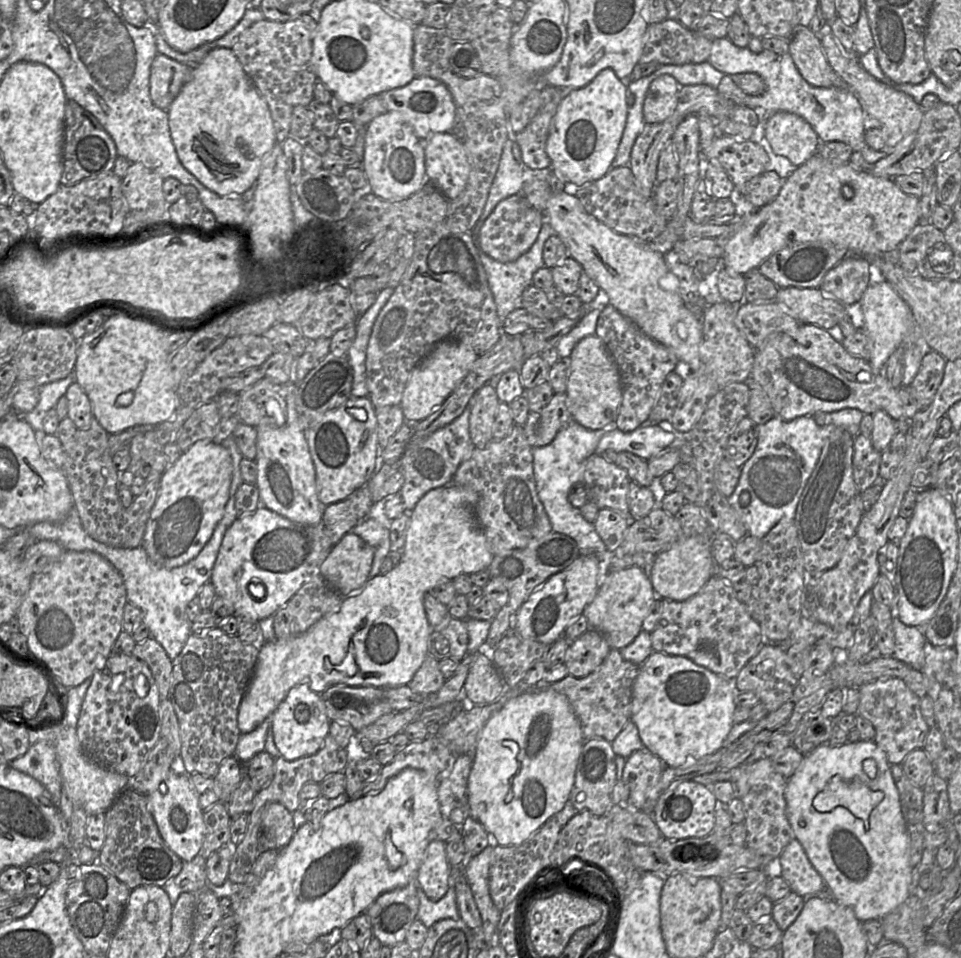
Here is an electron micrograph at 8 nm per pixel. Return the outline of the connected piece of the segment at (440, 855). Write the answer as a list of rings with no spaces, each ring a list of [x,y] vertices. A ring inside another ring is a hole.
[[[434,839],[429,842],[419,867],[416,883],[427,897],[436,902],[452,886],[452,868],[447,862],[446,842]]]

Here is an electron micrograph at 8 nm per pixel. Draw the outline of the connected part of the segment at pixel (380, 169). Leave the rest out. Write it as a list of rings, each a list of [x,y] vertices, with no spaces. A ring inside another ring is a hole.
[[[386,111],[367,125],[362,169],[372,193],[390,202],[407,199],[429,184],[423,141],[415,135],[411,124],[395,111]]]

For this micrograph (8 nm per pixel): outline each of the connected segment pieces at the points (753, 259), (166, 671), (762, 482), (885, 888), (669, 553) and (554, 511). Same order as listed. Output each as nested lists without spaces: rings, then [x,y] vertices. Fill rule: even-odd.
[[[818,153],[784,181],[778,195],[768,204],[758,208],[727,241],[723,254],[723,267],[744,274],[758,268],[773,253],[788,245],[808,241],[830,242],[847,248],[854,255],[873,257],[895,248],[910,234],[920,221],[920,198],[903,192],[893,178],[873,175],[870,170],[856,170],[848,163],[834,165]]]
[[[148,637],[145,641],[135,645],[132,655],[148,665],[158,686],[161,699],[168,697],[173,661],[164,648],[155,639]]]
[[[855,408],[827,413],[826,424],[818,425],[813,416],[800,416],[793,420],[784,420],[778,416],[771,418],[766,423],[757,426],[757,445],[752,456],[741,466],[739,481],[728,501],[740,515],[748,535],[762,539],[778,522],[794,520],[796,509],[802,492],[817,464],[823,445],[830,432],[835,427],[843,427],[850,434],[856,436],[860,432],[860,423],[864,413]],[[742,492],[749,492],[751,498],[747,507],[741,506],[739,498]]]
[[[860,739],[836,747],[824,743],[803,756],[796,771],[787,779],[784,792],[786,815],[794,838],[831,889],[835,901],[851,908],[862,923],[881,920],[912,893],[914,868],[910,864],[910,827],[902,813],[890,766],[886,753],[874,740]],[[866,759],[875,761],[874,778],[870,779],[863,771]],[[835,775],[848,782],[860,780],[871,790],[883,792],[882,801],[870,813],[868,830],[864,829],[863,820],[843,806],[828,812],[819,812],[813,807],[815,796]]]
[[[691,534],[673,544],[669,549],[655,555],[650,570],[650,580],[656,595],[660,599],[687,600],[697,594],[714,575],[715,562],[710,545],[712,537]]]
[[[575,420],[561,429],[553,441],[542,447],[533,448],[533,472],[537,494],[550,521],[552,531],[571,537],[577,544],[581,555],[593,555],[602,563],[602,579],[609,573],[610,552],[598,535],[594,523],[584,519],[580,509],[573,507],[568,494],[576,482],[582,482],[585,460],[596,452],[599,441],[607,429],[589,430]]]

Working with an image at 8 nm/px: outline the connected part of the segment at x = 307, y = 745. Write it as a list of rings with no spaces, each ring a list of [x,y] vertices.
[[[308,682],[299,683],[291,688],[273,712],[272,718],[274,743],[280,752],[280,757],[288,761],[315,754],[329,734],[330,719],[326,714],[325,703],[321,694],[311,690]]]

